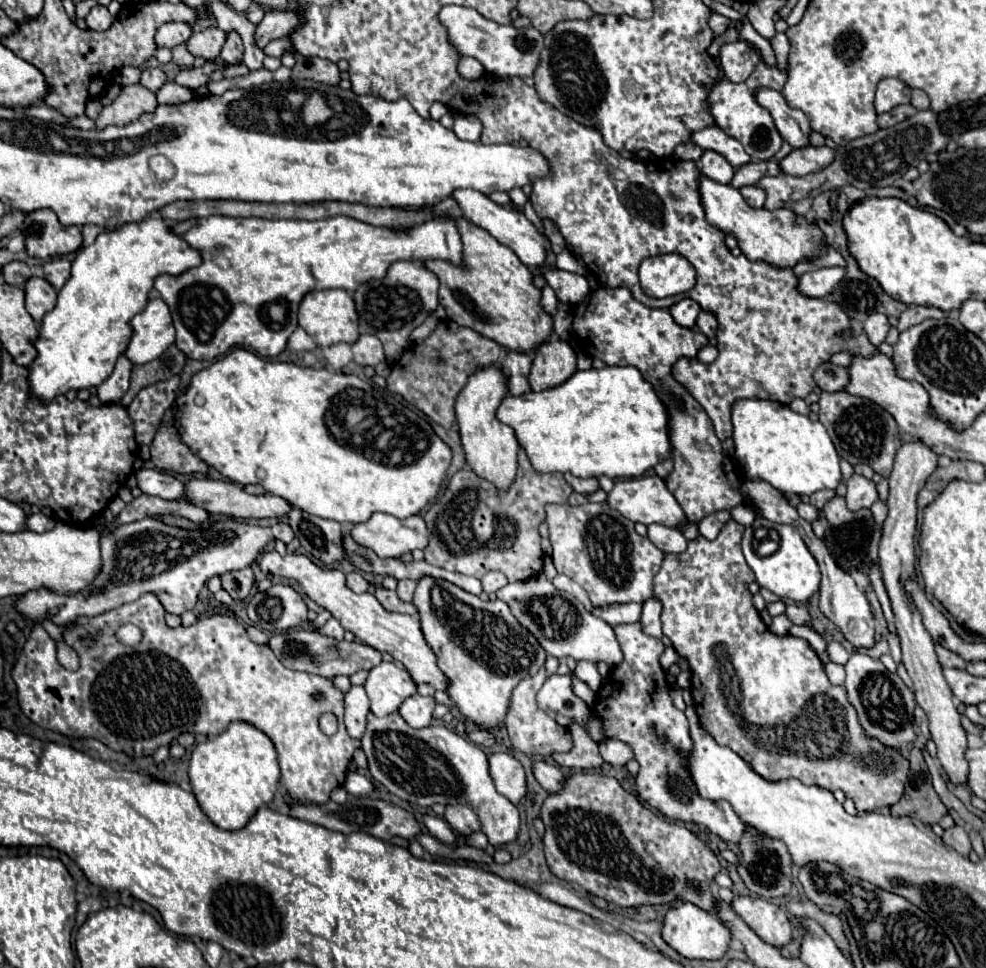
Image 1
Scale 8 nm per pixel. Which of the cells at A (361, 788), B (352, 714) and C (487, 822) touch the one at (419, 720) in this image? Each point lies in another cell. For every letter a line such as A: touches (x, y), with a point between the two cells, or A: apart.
A: apart
B: apart
C: touches (410, 724)

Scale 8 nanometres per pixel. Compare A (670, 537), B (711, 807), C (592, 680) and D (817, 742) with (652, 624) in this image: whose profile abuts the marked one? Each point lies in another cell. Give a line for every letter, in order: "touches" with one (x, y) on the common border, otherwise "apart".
A: apart
B: touches (648, 634)
C: apart
D: touches (660, 613)

